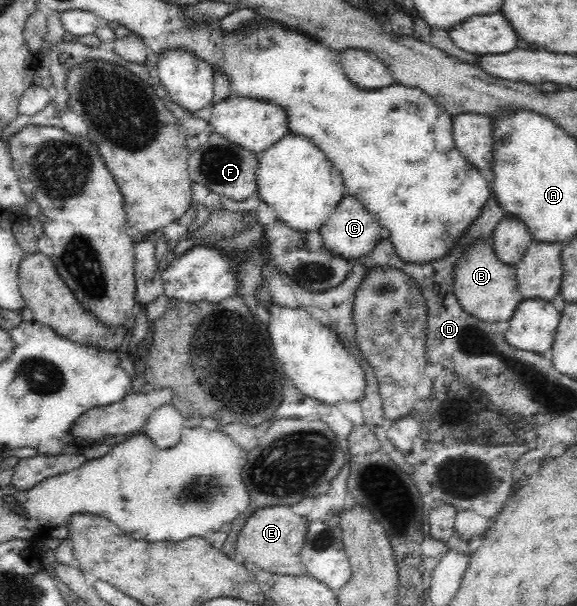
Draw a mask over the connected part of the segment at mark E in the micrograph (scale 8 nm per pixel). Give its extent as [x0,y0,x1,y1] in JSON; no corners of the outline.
[236,506,308,576]

